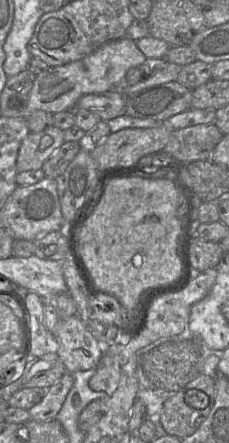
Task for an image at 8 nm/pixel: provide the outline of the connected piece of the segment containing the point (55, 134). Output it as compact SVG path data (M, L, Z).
M49 126L40 132L29 132L22 140L16 159L18 173L37 171L64 143L64 131Z

